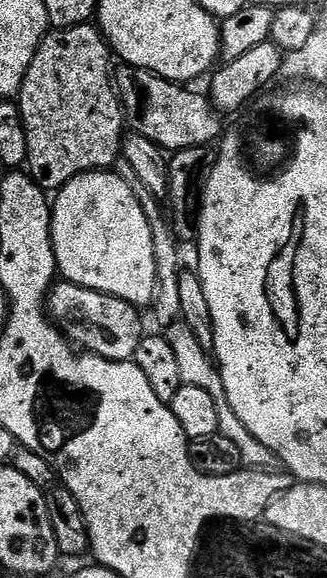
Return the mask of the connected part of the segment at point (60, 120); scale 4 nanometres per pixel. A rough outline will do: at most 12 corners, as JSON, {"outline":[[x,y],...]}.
{"outline":[[48,32],[17,94],[46,193],[118,161],[111,46]]}

